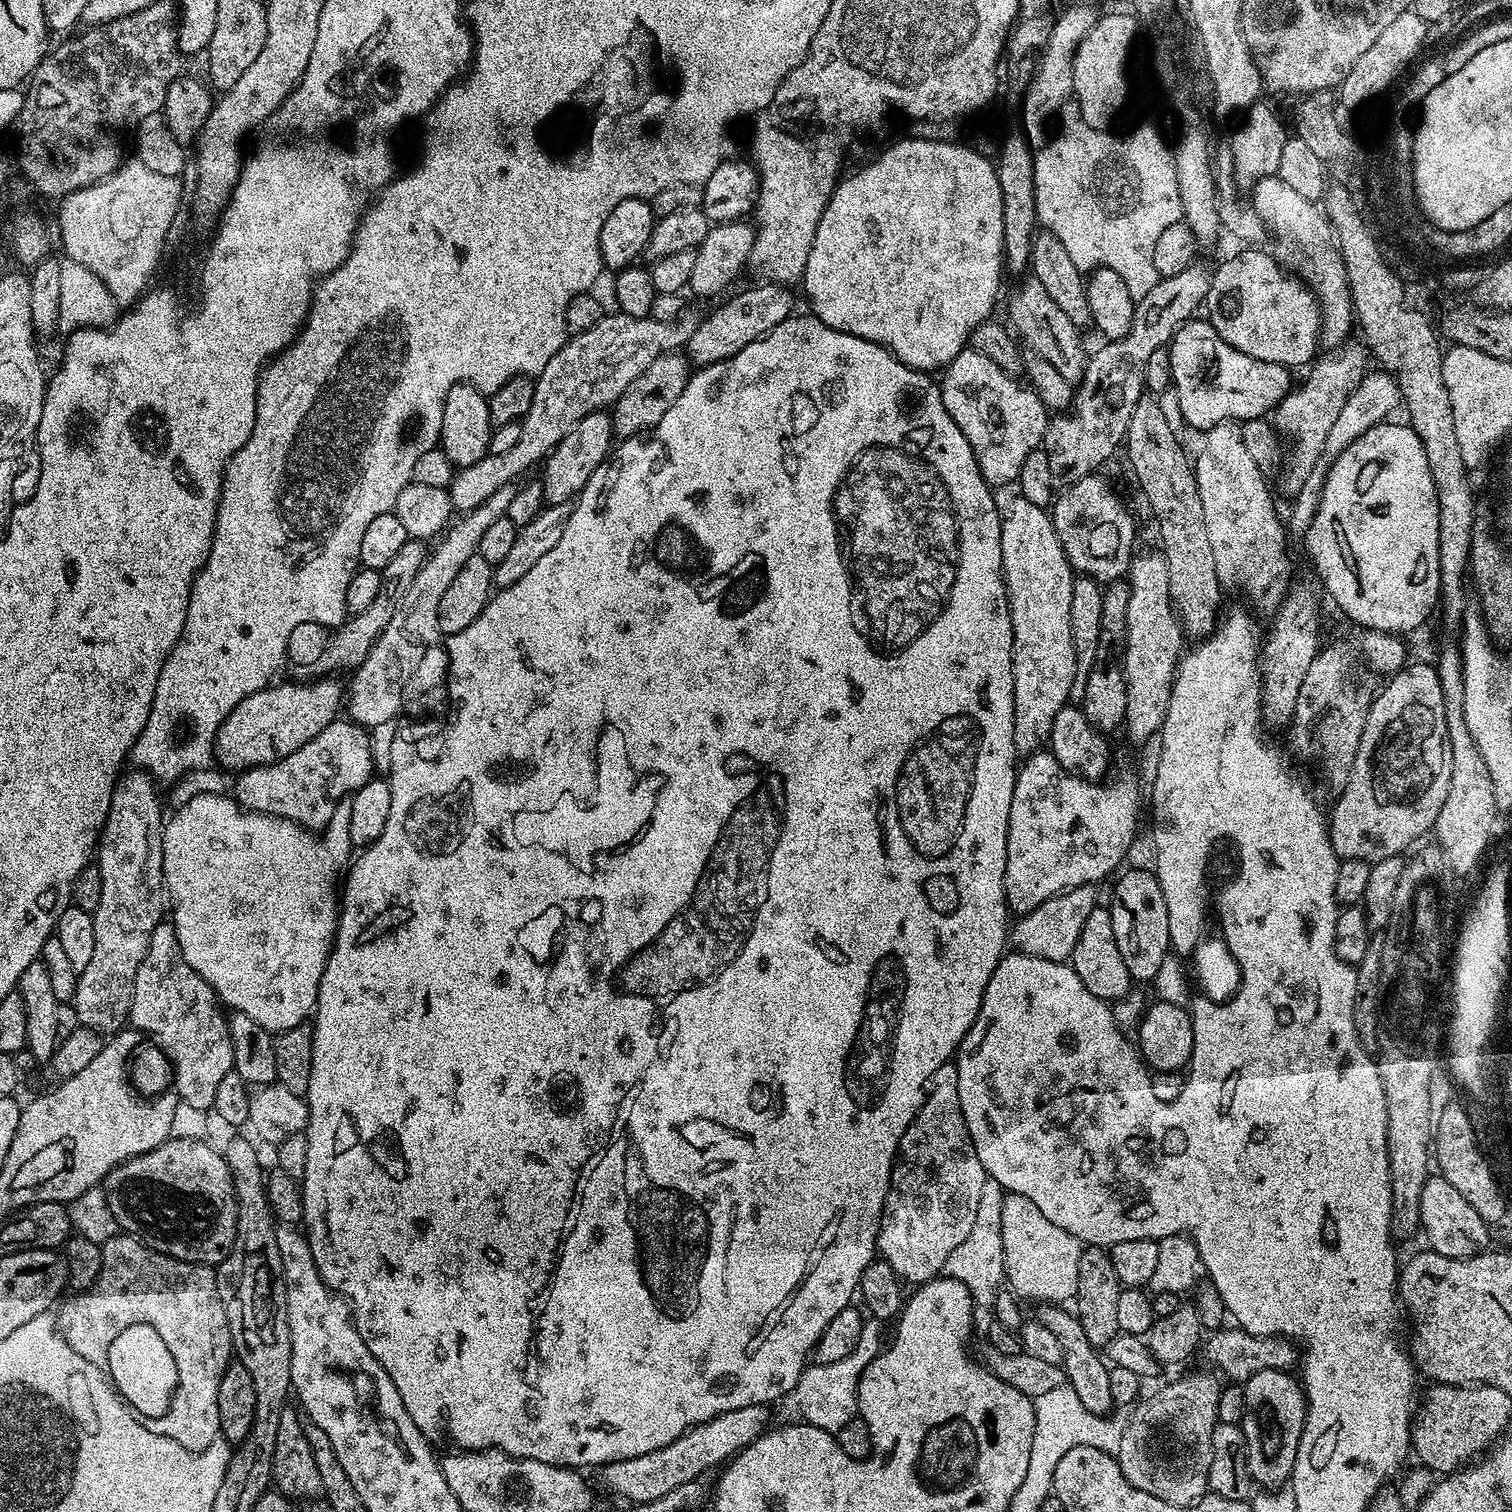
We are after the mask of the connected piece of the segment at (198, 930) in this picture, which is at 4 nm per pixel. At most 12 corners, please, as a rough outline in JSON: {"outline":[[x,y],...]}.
{"outline":[[200,792],[164,825],[182,958],[273,1034],[305,1023],[354,856]]}

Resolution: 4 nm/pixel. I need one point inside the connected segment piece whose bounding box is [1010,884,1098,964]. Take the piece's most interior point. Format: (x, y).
(1050, 931)

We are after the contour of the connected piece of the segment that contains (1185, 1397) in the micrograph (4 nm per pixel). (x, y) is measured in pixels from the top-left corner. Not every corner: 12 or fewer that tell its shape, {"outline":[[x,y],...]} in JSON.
{"outline":[[1184,1376],[1131,1409],[1130,1486],[1186,1510],[1209,1495],[1221,1379]]}

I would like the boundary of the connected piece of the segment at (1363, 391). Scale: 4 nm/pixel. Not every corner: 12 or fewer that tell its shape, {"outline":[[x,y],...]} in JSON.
{"outline":[[1372,370],[1346,398],[1323,458],[1291,497],[1289,533],[1307,532],[1329,462],[1401,404],[1390,373]]}

